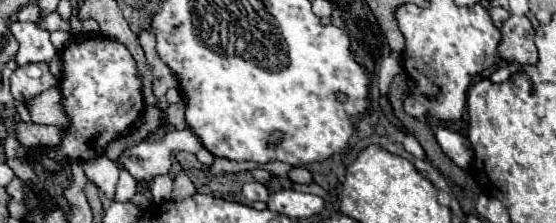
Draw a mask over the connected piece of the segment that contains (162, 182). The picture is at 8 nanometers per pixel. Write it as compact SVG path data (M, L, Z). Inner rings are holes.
M161 175L153 180L151 185L151 193L154 203L162 203L162 201L170 201L173 190L173 180L168 175Z

